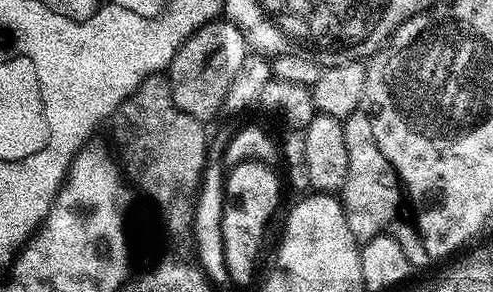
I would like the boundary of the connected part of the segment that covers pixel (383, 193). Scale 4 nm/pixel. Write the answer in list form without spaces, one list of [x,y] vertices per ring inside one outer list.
[[[361,108],[355,109],[349,119],[344,121],[344,125],[347,142],[347,178],[345,180],[351,180],[353,176],[353,192],[363,192],[363,210],[367,208],[367,218],[369,218],[367,224],[375,226],[375,234],[371,234],[371,238],[387,235],[399,243],[399,238],[395,238],[397,232],[391,226],[391,220],[399,214],[397,192],[393,182],[396,173],[389,170],[387,159],[383,157],[383,152],[375,142],[370,119]]]

